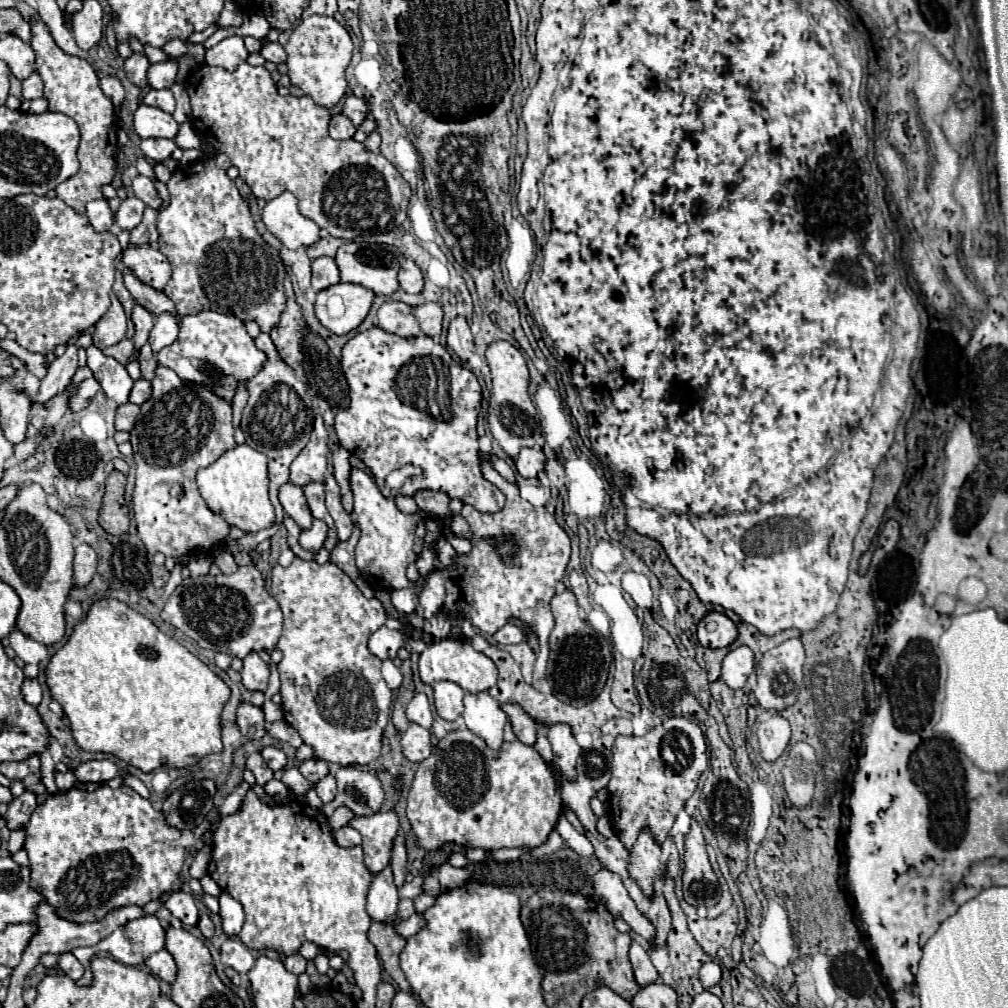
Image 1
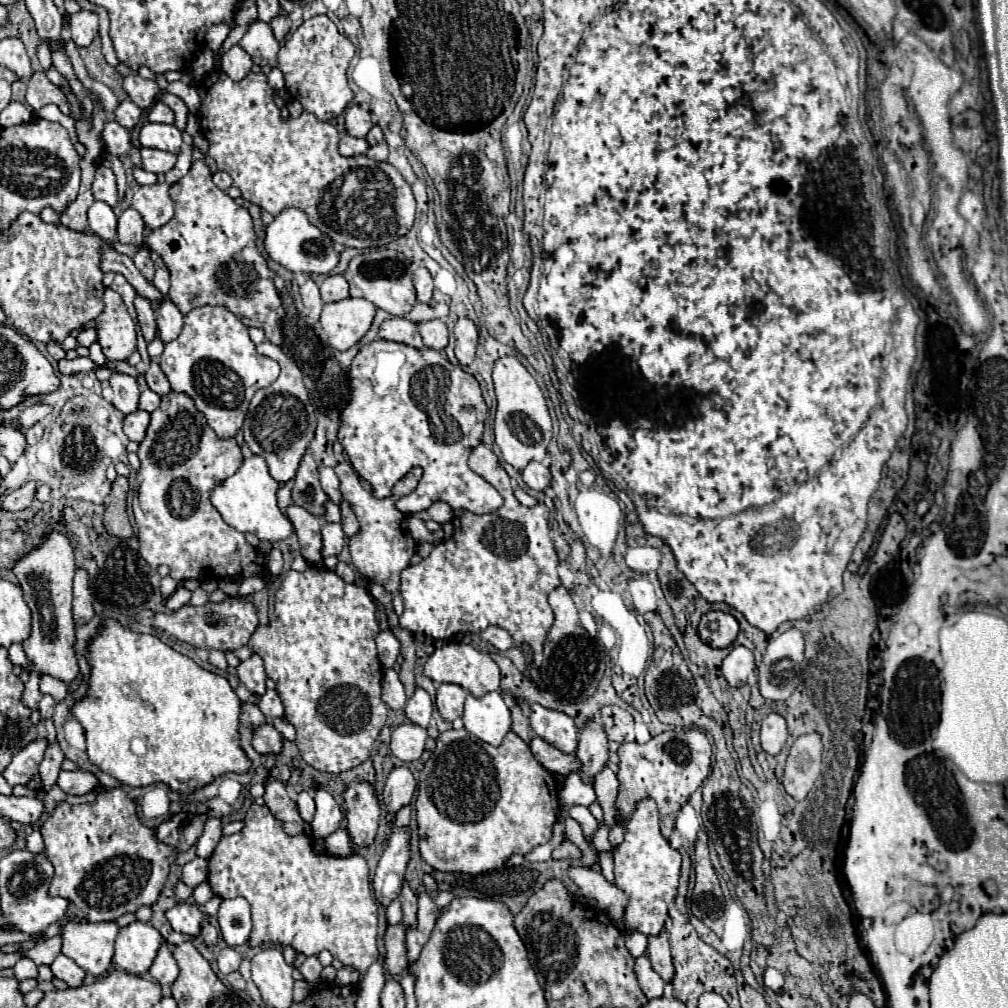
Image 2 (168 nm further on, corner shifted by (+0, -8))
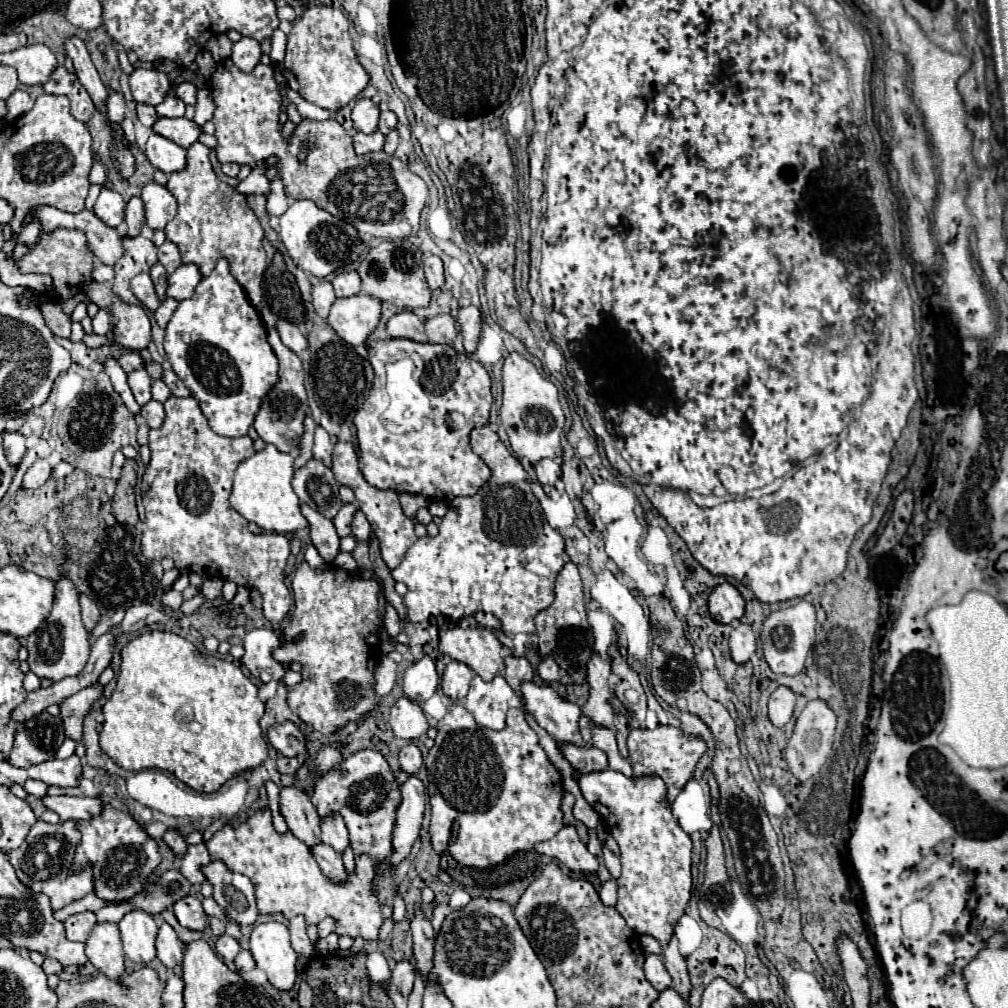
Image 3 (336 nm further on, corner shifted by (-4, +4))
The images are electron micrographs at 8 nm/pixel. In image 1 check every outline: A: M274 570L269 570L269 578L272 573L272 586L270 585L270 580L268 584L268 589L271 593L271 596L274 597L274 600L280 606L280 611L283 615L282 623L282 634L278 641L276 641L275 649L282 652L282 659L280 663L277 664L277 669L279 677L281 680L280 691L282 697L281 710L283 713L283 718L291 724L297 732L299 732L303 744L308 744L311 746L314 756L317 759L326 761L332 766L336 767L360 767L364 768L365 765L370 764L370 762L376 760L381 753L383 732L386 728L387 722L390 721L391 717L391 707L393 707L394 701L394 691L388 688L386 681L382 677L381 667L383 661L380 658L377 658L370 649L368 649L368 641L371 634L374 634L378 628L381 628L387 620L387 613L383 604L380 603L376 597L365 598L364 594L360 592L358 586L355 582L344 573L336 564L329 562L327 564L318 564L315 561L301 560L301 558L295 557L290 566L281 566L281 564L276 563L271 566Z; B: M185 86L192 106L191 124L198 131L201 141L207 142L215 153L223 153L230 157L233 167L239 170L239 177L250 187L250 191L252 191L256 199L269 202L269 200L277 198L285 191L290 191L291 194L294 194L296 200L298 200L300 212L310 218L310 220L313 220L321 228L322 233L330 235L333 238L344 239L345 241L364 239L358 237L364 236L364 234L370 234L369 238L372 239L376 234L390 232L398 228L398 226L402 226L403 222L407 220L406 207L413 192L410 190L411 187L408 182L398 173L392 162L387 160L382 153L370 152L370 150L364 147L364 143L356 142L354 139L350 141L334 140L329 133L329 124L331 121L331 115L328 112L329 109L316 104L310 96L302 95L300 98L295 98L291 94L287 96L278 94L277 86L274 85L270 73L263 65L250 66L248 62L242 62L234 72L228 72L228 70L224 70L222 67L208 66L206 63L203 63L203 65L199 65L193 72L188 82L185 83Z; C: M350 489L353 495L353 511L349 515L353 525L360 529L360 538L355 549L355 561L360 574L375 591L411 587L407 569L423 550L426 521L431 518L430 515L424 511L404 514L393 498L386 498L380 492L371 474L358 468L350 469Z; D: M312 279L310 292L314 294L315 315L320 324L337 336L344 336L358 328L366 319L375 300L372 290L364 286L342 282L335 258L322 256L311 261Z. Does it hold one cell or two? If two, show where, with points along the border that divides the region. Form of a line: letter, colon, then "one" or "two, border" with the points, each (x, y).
A: one
B: one
C: one
D: two, border (340, 280), (338, 283), (330, 285), (314, 294)

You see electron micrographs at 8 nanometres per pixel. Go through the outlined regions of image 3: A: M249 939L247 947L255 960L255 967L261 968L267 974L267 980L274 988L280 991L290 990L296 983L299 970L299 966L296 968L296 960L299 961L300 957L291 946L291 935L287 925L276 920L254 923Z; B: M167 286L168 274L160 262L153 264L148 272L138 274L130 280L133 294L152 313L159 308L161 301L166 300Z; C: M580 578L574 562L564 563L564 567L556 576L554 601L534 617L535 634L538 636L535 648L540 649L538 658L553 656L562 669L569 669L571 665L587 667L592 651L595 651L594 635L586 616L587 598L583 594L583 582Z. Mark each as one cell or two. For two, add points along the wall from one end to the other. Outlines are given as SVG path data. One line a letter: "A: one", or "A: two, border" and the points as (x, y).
A: one
B: two, border (148, 272), (155, 294), (160, 301)
C: one

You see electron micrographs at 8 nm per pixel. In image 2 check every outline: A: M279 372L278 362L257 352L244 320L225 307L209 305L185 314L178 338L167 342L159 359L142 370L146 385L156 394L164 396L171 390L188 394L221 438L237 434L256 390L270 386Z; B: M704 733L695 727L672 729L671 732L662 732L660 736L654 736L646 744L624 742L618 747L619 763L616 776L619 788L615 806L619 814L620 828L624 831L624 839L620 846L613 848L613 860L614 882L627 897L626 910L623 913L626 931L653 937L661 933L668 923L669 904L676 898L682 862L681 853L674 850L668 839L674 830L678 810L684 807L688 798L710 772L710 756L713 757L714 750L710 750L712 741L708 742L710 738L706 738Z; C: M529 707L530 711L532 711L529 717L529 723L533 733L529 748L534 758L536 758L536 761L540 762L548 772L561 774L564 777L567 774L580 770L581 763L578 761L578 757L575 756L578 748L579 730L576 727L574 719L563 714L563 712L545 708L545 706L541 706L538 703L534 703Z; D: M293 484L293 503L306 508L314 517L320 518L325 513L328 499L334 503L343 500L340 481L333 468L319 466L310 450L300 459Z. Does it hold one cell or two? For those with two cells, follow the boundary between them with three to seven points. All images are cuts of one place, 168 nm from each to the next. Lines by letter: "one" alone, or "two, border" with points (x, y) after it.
A: two, border (158, 360), (158, 365), (171, 389)
B: two, border (620, 822), (628, 820), (634, 807), (649, 797), (656, 804), (659, 831), (667, 840)
C: two, border (533, 735), (541, 737), (564, 753), (574, 754)
D: two, border (319, 466), (317, 468), (319, 484), (329, 498)

